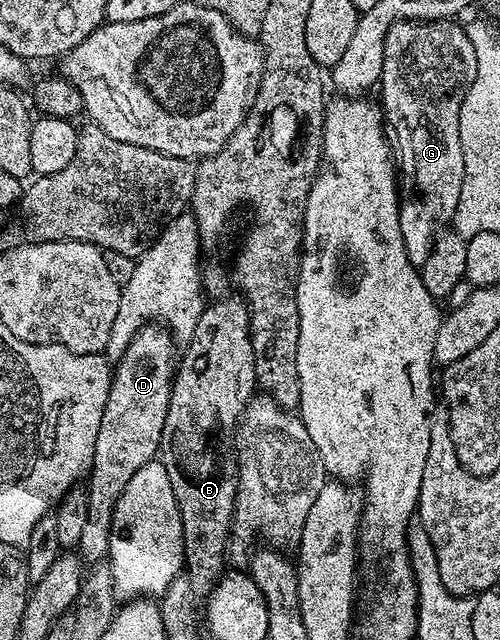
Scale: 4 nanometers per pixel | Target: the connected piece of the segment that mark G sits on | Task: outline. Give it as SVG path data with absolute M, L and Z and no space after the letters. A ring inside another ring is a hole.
M459 21L395 22L390 32L386 32L378 102L387 129L394 135L402 242L406 244L406 254L417 268L423 267L424 261L430 256L432 244L441 229L440 222L451 223L460 203L464 183L464 157L462 140L458 136L458 116L462 112L462 100L470 84L474 84L477 72L478 56L474 52L474 44L470 44L470 36L466 36Z

